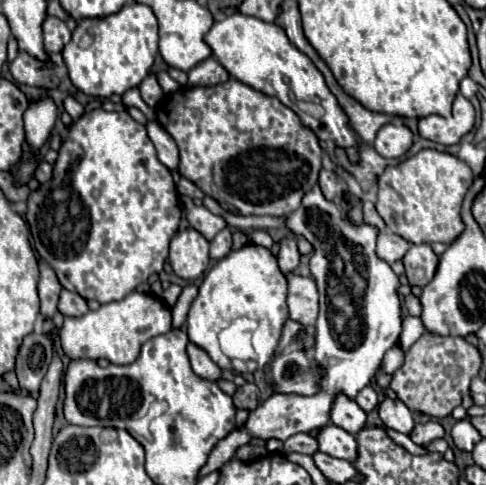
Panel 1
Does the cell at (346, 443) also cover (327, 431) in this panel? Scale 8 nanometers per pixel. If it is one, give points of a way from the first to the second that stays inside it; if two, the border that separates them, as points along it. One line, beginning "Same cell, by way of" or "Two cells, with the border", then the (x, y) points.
Same cell, by way of (343, 435)

